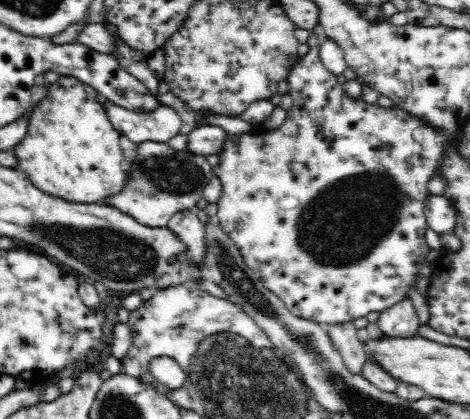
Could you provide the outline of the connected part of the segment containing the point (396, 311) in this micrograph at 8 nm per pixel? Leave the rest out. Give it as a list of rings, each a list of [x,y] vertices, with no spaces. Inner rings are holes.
[[[409,297],[382,310],[376,323],[385,336],[399,339],[417,337],[421,326]]]

